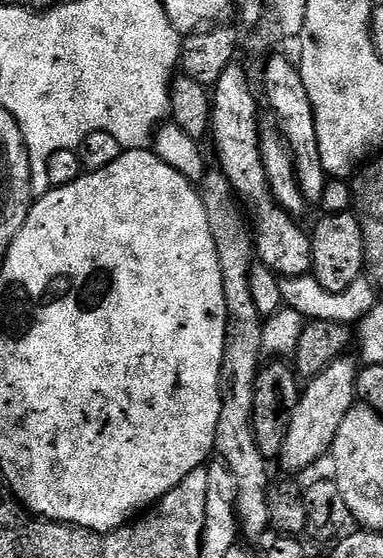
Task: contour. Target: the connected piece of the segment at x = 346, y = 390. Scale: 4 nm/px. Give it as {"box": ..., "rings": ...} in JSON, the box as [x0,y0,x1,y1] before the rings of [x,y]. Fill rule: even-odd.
{"box":[279,354,360,474],"rings":[[[344,354],[333,361],[325,370],[310,377],[302,389],[297,410],[293,410],[293,422],[289,422],[289,434],[285,434],[285,446],[281,446],[279,460],[288,468],[288,473],[299,474],[302,468],[311,468],[319,459],[326,457],[331,451],[331,444],[337,438],[337,432],[341,430],[341,424],[345,422],[345,414],[357,403],[357,389],[359,387],[360,365],[355,365],[350,360],[350,355]]]}

